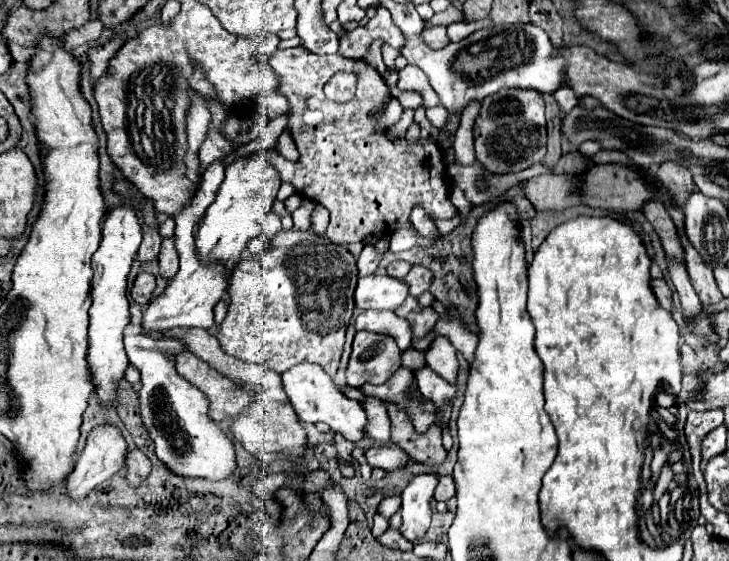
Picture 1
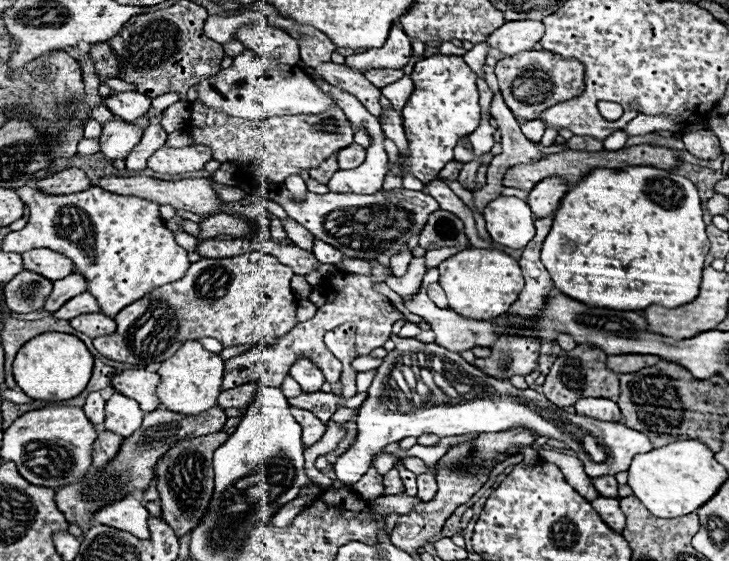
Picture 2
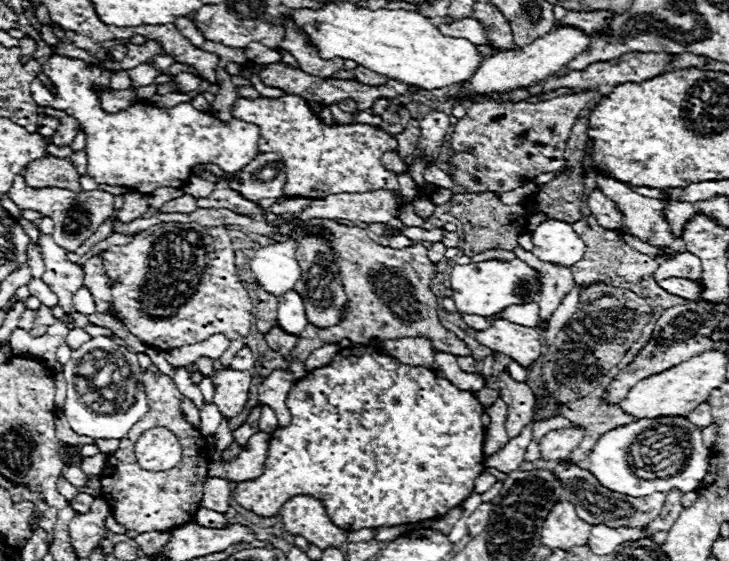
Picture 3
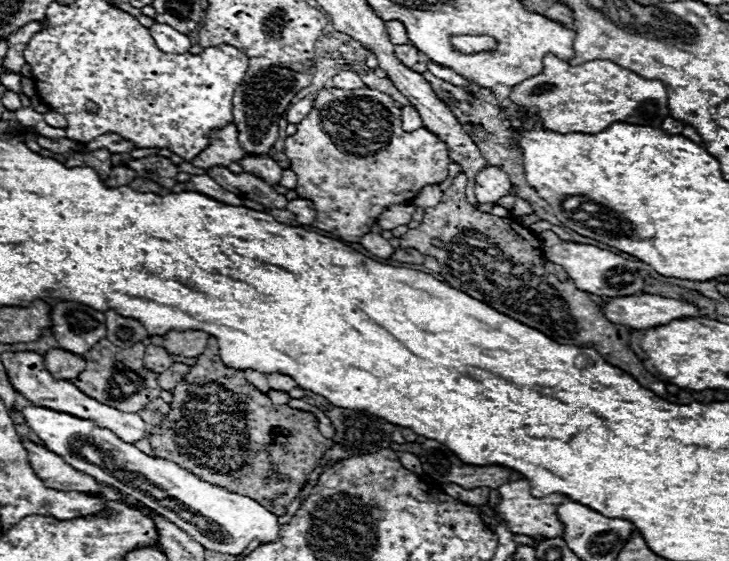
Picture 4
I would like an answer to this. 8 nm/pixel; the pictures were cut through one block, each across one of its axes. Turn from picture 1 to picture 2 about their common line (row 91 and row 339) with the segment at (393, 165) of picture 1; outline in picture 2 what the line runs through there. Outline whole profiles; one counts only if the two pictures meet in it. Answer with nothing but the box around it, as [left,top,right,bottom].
[222,262,400,390]

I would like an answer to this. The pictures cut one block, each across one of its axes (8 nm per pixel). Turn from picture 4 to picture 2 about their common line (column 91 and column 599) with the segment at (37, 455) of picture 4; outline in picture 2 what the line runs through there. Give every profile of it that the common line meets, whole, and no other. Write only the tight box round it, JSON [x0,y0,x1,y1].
[592,476,618,496]

